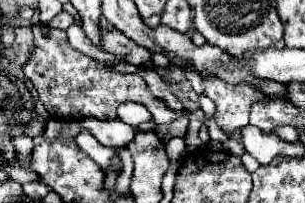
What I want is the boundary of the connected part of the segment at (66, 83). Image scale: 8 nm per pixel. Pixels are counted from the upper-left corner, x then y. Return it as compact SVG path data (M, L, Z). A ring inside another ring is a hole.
M46 24L32 26L34 30L34 44L36 50L26 64L26 76L32 80L42 104L46 106L52 118L60 120L78 120L86 116L94 118L114 118L116 108L122 102L138 102L144 104L152 112L152 120L156 124L166 124L176 120L180 114L170 112L162 100L150 94L146 82L138 74L118 74L110 72L108 68L96 64L92 58L84 56L82 52L74 50L66 38L64 30L50 28Z

